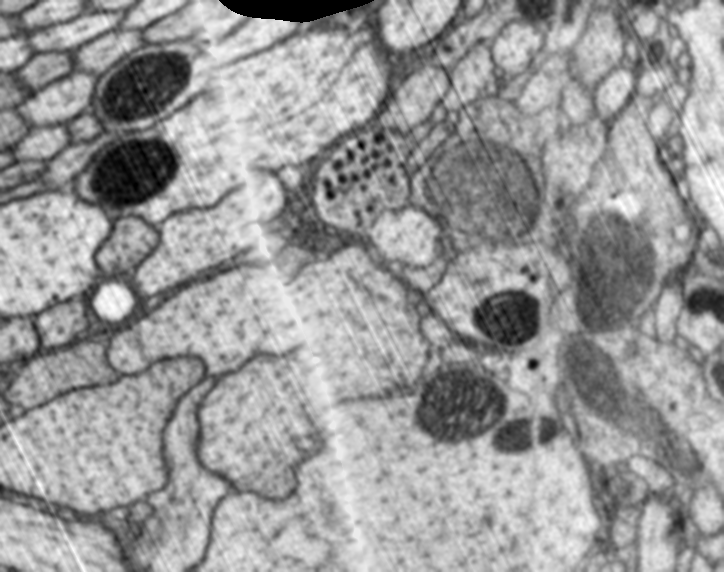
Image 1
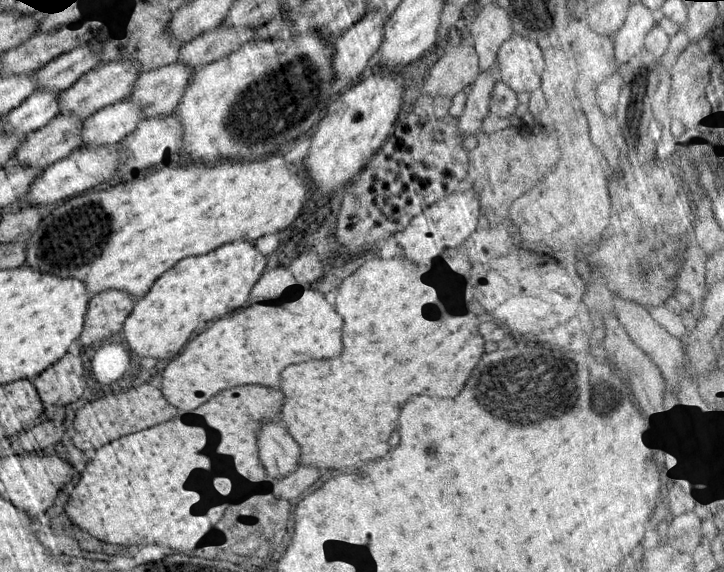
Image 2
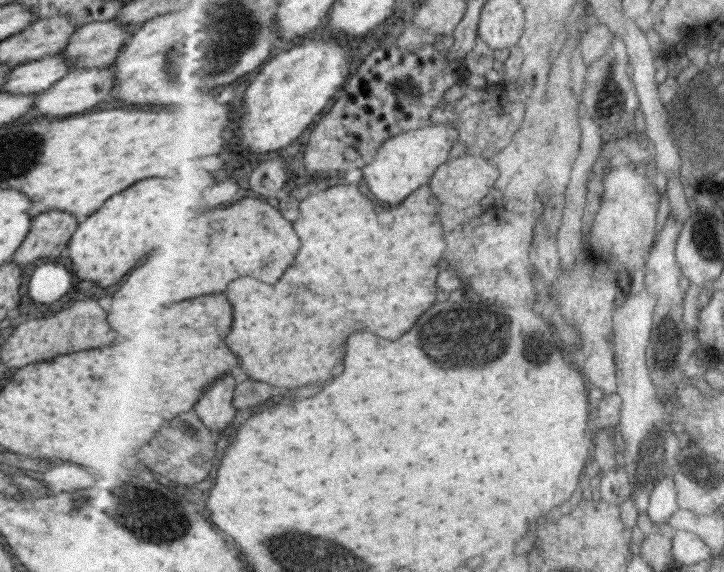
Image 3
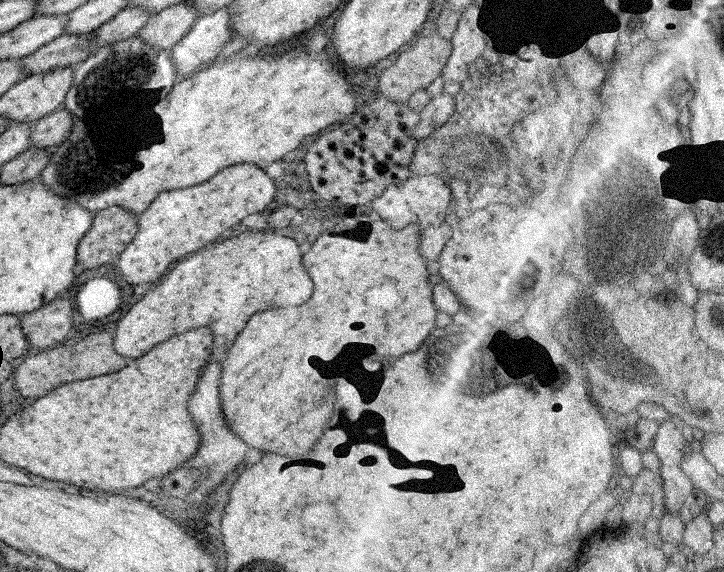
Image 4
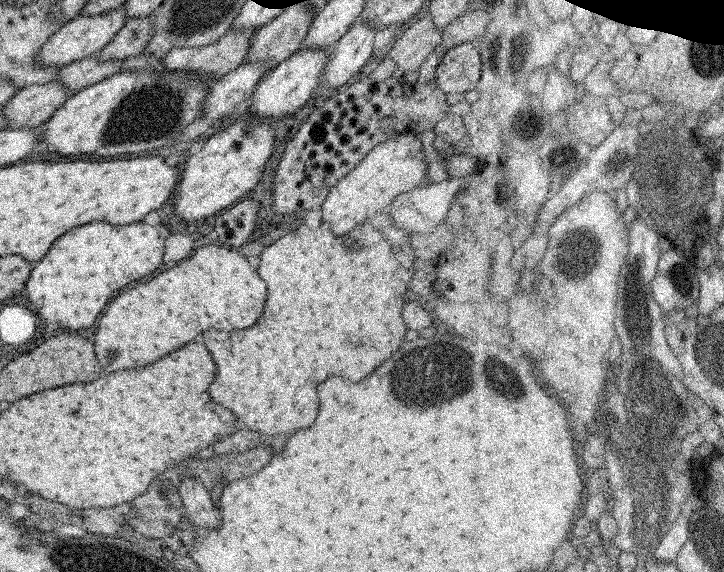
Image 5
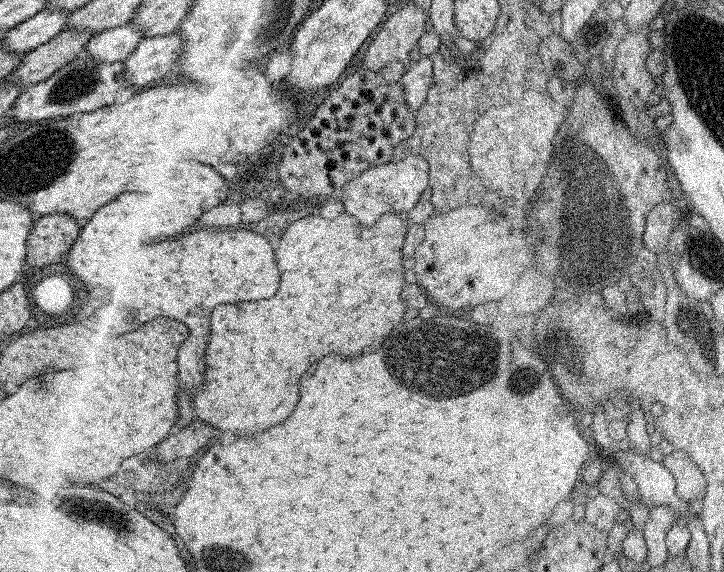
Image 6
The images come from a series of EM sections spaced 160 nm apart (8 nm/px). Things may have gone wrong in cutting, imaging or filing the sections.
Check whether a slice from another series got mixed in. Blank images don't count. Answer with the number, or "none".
none

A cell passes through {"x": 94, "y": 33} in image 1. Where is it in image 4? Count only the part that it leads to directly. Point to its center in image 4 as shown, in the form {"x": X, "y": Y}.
{"x": 22, "y": 40}

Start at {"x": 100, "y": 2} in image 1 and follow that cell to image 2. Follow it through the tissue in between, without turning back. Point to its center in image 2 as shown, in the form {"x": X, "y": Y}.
{"x": 0, "y": 95}

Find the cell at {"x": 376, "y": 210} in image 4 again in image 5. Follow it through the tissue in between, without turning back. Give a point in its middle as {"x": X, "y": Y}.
{"x": 395, "y": 166}

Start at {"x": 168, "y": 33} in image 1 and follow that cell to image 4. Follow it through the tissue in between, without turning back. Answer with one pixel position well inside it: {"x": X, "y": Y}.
{"x": 127, "y": 23}

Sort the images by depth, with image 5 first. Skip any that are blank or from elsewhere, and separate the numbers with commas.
5, 3, 2, 6, 4, 1

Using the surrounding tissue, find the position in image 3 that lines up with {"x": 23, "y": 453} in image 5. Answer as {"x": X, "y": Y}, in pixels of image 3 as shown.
{"x": 49, "y": 417}

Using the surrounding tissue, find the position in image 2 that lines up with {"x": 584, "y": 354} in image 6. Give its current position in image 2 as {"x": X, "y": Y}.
{"x": 657, "y": 381}

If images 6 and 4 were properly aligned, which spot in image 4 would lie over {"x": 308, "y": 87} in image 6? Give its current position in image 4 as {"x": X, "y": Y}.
{"x": 332, "y": 97}

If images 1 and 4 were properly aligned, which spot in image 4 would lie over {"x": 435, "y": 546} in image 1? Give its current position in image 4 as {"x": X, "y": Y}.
{"x": 447, "y": 511}

